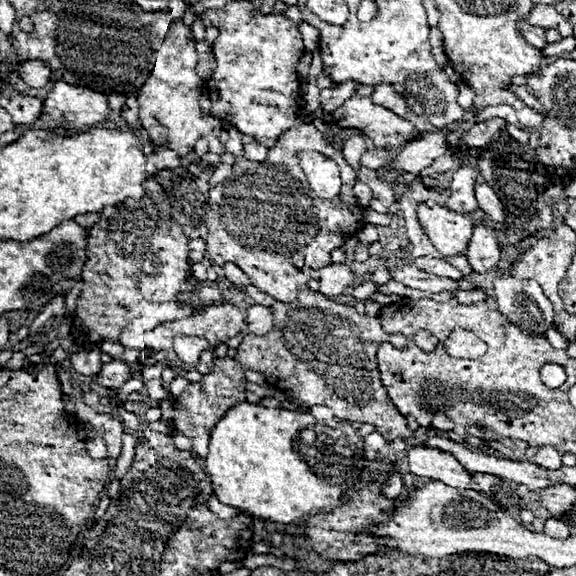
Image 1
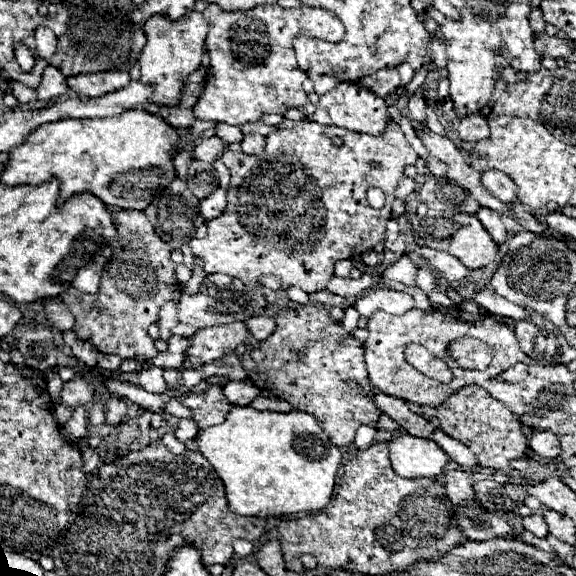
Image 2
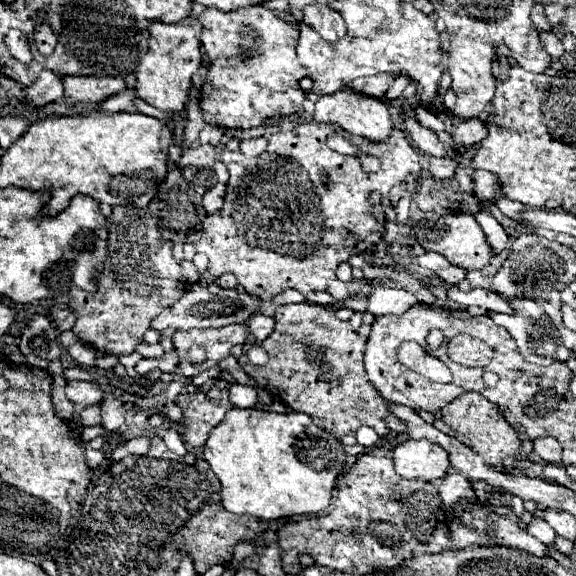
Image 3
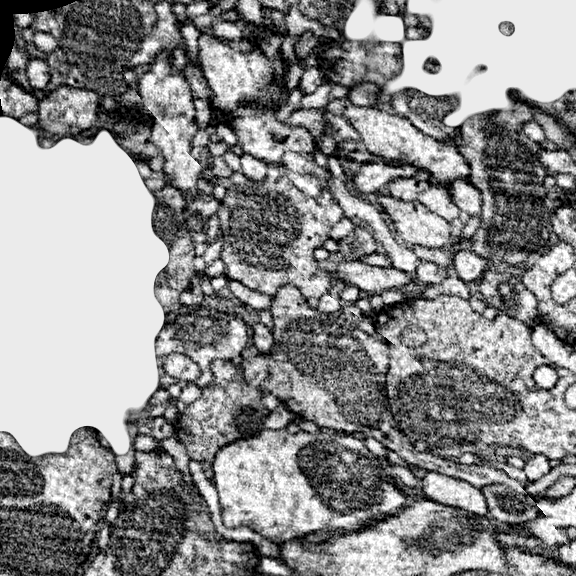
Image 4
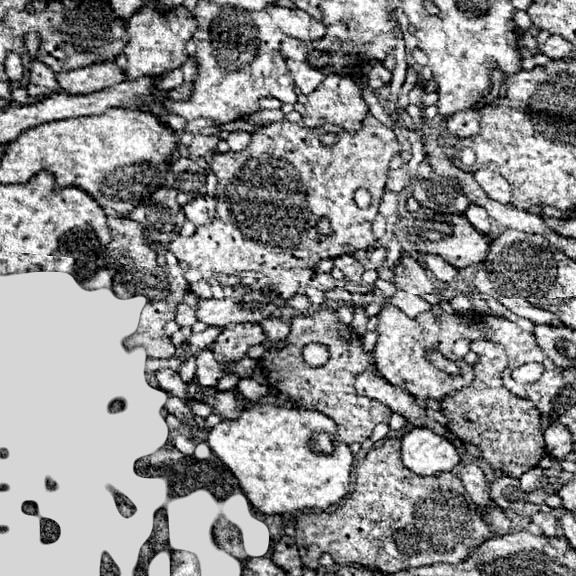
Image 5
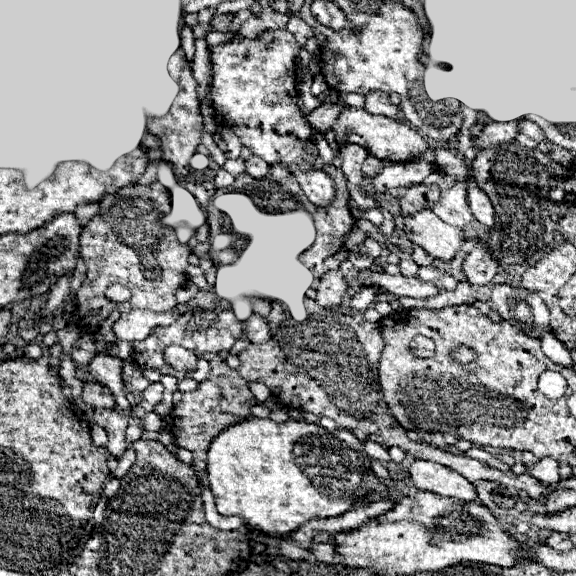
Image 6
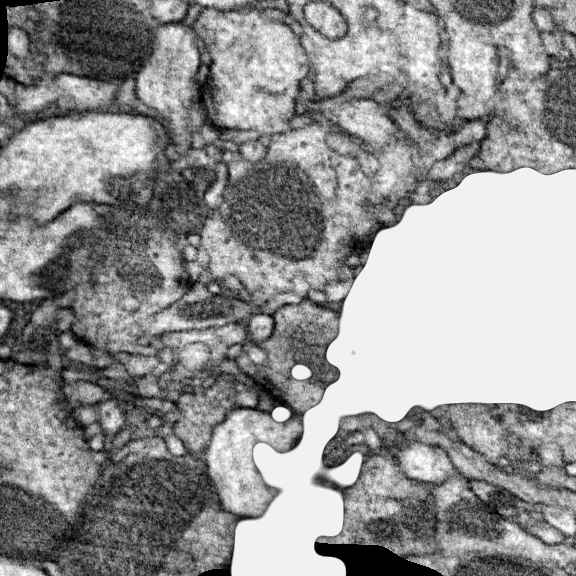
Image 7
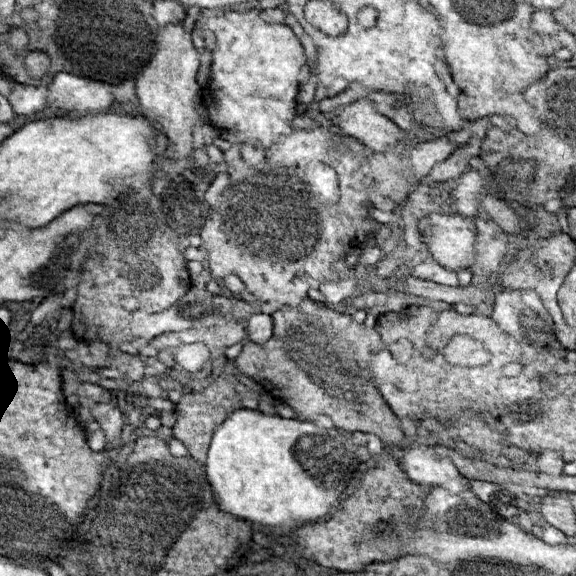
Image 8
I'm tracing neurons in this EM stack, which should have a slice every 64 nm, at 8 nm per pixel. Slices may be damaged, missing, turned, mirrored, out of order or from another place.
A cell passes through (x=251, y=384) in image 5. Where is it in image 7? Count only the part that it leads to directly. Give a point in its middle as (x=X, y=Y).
(x=250, y=400)

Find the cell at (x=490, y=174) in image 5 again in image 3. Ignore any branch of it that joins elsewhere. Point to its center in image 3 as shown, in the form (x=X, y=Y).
(x=488, y=187)

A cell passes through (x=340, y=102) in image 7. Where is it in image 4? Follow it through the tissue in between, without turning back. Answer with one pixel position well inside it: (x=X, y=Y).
(x=392, y=137)

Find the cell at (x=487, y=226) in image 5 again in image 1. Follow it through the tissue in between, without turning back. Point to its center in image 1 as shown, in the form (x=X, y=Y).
(x=484, y=253)

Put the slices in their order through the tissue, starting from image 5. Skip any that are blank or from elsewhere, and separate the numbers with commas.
5, 2, 3, 7, 8, 1, 6, 4

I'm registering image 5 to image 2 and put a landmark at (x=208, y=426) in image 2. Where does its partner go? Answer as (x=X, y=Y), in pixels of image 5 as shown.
(x=222, y=426)

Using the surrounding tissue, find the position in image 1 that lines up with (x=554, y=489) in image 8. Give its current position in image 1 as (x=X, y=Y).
(x=555, y=480)

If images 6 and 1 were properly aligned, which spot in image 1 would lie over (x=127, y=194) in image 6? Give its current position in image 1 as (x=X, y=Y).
(x=126, y=203)

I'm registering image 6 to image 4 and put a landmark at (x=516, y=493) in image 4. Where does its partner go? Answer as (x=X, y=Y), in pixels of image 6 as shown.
(x=509, y=485)

